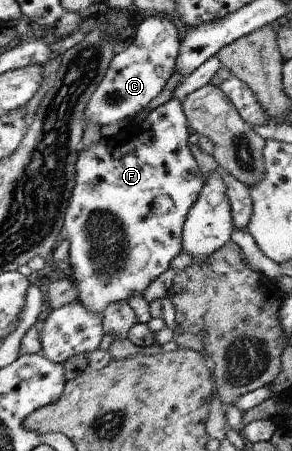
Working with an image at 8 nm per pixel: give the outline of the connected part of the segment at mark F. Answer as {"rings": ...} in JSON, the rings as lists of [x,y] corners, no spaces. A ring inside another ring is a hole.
{"rings":[[[170,98],[164,104],[161,104],[149,111],[147,116],[139,123],[126,124],[115,135],[110,137],[101,137],[98,143],[88,145],[78,151],[76,161],[74,161],[74,187],[71,189],[71,195],[68,199],[68,205],[62,217],[62,227],[60,227],[60,239],[68,241],[67,259],[69,262],[69,272],[66,274],[74,283],[76,289],[76,301],[82,307],[86,307],[90,313],[98,313],[106,309],[108,303],[116,303],[116,301],[126,301],[130,295],[143,295],[148,283],[156,279],[170,264],[170,261],[181,252],[181,231],[187,211],[192,207],[194,201],[202,189],[203,178],[196,166],[196,161],[190,154],[188,149],[188,141],[190,138],[186,132],[186,118],[181,108],[181,101]],[[156,197],[168,197],[172,200],[172,209],[166,213],[154,213],[154,199]]]}

